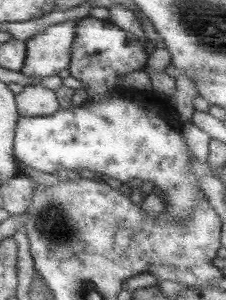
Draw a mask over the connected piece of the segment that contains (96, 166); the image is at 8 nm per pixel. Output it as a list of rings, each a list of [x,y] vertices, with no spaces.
[[[93,16],[80,19],[68,69],[71,76],[85,82],[89,101],[81,105],[79,111],[58,112],[50,116],[21,116],[16,130],[17,162],[23,163],[25,171],[29,167],[54,175],[57,175],[59,168],[97,171],[109,177],[115,184],[135,178],[147,180],[160,190],[161,195],[165,195],[162,197],[164,211],[169,210],[179,220],[191,218],[195,206],[209,197],[205,195],[205,189],[201,189],[197,177],[193,175],[191,160],[197,157],[181,133],[183,122],[176,118],[178,114],[173,103],[164,101],[157,92],[139,92],[119,83],[121,76],[145,69],[148,57],[147,45],[143,45],[135,33],[125,31],[112,20]]]

